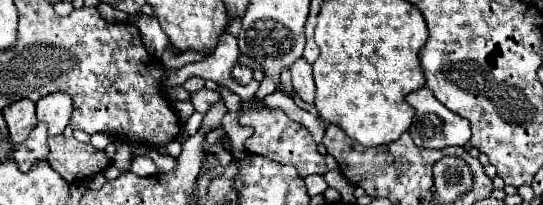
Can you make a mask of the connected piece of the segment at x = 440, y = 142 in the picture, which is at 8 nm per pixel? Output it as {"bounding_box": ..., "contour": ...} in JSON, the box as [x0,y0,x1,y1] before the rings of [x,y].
{"bounding_box":[405,87,471,147],"contour":[[[427,87],[409,93],[405,101],[415,109],[409,133],[417,147],[465,147],[471,137],[467,119],[449,111],[443,103],[433,97]]]}

